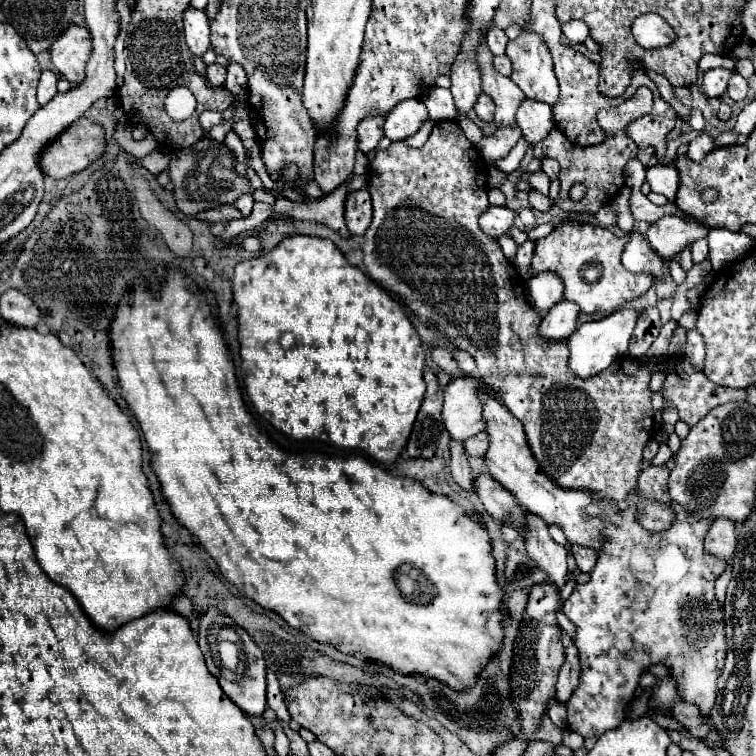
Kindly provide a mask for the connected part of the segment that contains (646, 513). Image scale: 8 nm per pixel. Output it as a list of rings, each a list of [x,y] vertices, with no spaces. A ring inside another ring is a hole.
[[[649,500],[641,502],[641,506],[639,506],[639,522],[647,530],[651,530],[651,532],[665,530],[665,528],[669,528],[671,520],[673,520],[671,506],[659,504],[659,502],[649,502]]]

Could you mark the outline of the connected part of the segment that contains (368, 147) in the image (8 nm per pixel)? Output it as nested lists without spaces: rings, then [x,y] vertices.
[[[369,114],[369,116],[365,116],[361,122],[359,122],[359,126],[357,126],[357,134],[359,134],[359,148],[367,154],[367,152],[371,152],[375,146],[377,146],[377,142],[379,142],[379,138],[383,136],[383,116],[379,116],[379,114]]]

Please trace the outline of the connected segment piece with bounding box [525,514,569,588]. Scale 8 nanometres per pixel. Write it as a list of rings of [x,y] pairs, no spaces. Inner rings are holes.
[[[527,514],[527,520],[529,520],[529,530],[531,530],[531,534],[527,534],[525,538],[527,554],[547,574],[547,582],[555,584],[557,588],[563,588],[567,572],[569,572],[567,550],[549,536],[547,524],[541,518]]]

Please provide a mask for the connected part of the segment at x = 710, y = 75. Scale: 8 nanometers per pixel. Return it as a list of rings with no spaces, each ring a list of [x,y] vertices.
[[[715,68],[709,70],[703,76],[703,94],[713,100],[713,98],[721,98],[721,94],[727,90],[727,82],[733,70],[725,70],[725,68]]]

